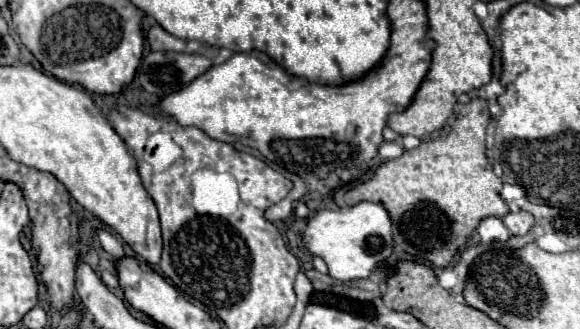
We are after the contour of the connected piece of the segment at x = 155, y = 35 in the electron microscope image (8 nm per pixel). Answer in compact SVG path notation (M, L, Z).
M152 25L146 33L146 39L152 47L152 51L184 51L186 41L172 37L168 31L164 31L160 25Z

